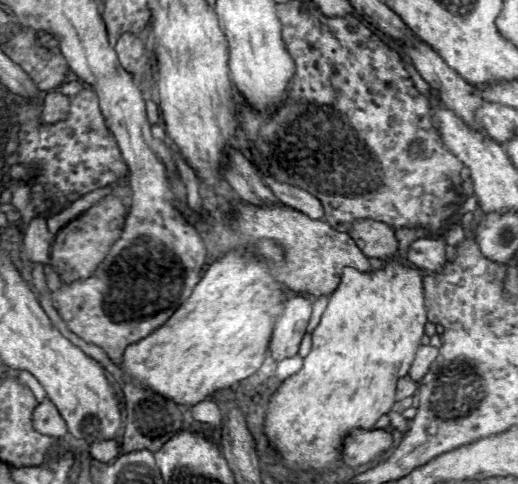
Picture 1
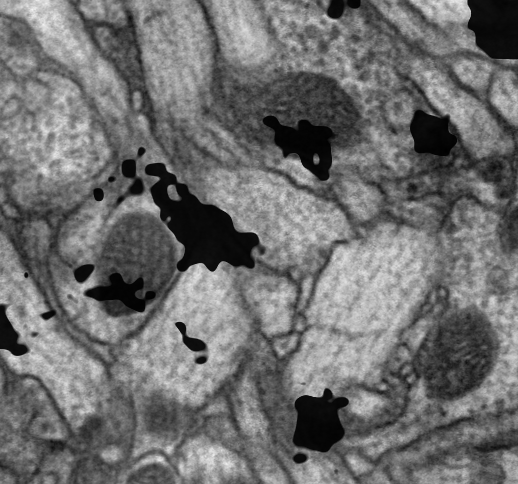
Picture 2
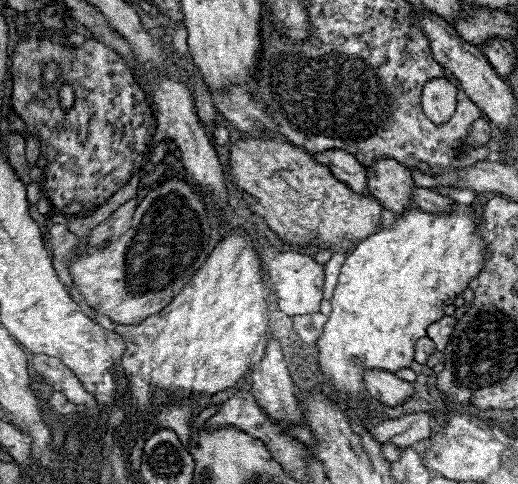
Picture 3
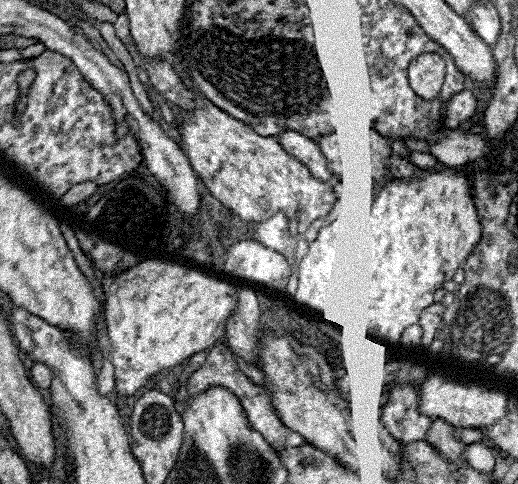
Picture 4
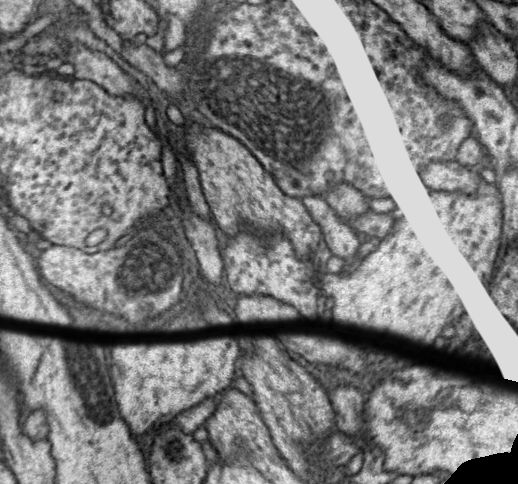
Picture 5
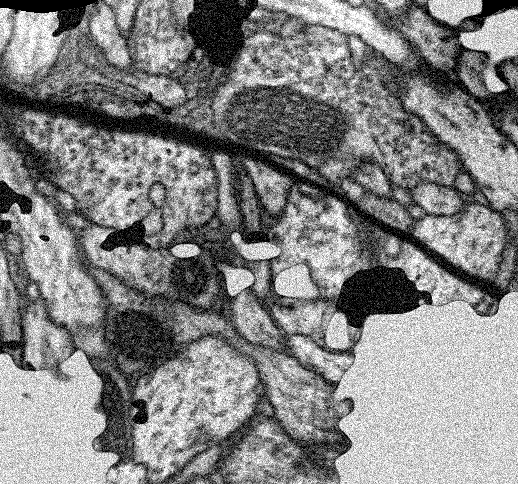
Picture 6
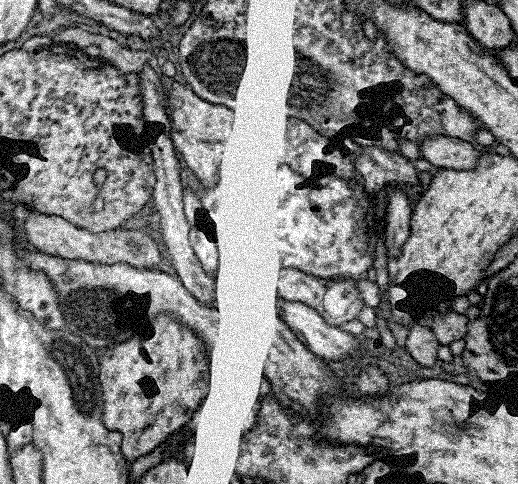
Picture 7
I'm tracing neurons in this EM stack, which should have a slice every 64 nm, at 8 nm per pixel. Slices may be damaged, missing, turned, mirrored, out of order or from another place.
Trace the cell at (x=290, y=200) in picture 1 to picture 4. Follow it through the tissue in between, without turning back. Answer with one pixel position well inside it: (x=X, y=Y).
(x=302, y=149)

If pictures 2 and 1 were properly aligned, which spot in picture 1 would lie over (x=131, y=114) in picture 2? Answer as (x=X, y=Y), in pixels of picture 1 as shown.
(x=146, y=127)

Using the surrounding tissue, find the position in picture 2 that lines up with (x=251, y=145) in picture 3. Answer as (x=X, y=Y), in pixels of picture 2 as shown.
(x=212, y=160)

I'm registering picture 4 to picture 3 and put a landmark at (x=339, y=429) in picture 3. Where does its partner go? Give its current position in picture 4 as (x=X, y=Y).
(x=305, y=381)

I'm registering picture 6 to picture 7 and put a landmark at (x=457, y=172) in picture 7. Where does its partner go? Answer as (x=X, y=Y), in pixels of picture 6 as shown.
(x=435, y=214)

